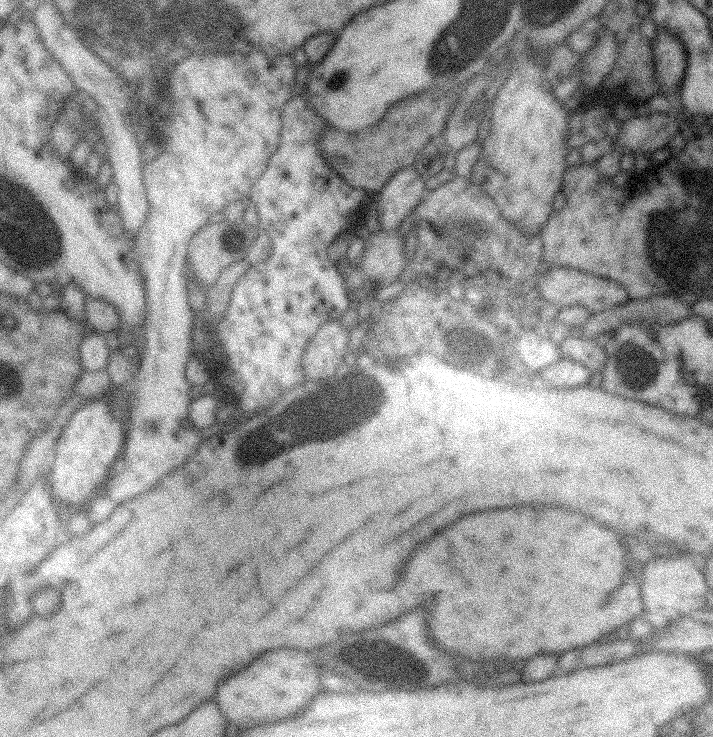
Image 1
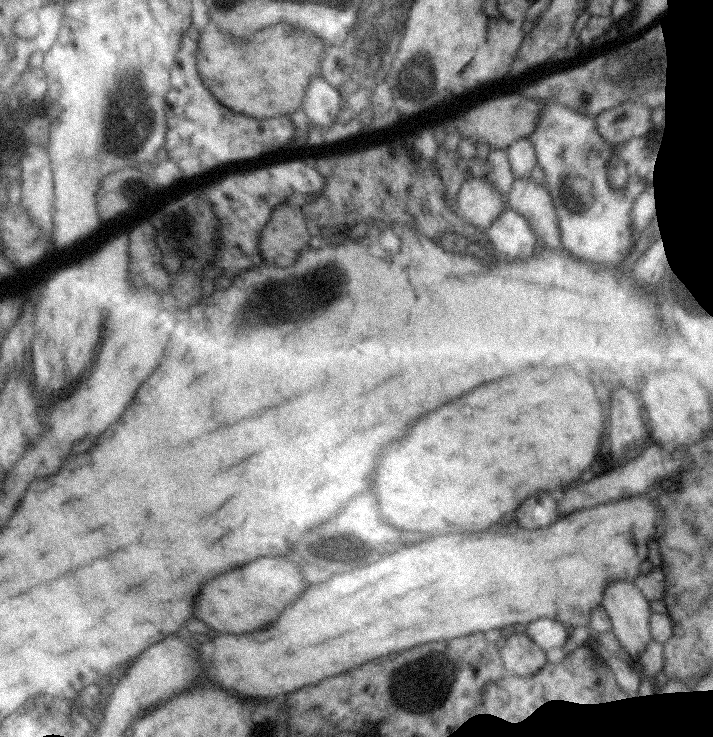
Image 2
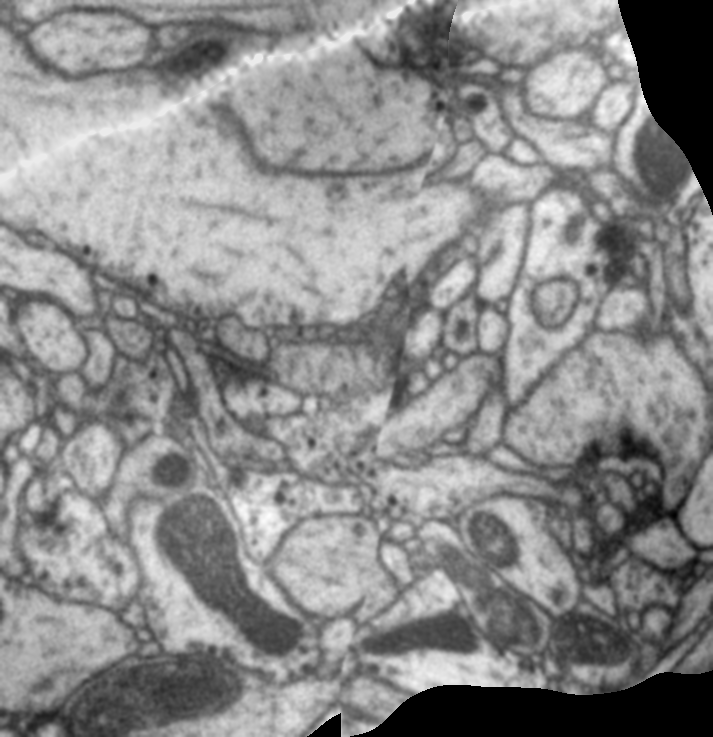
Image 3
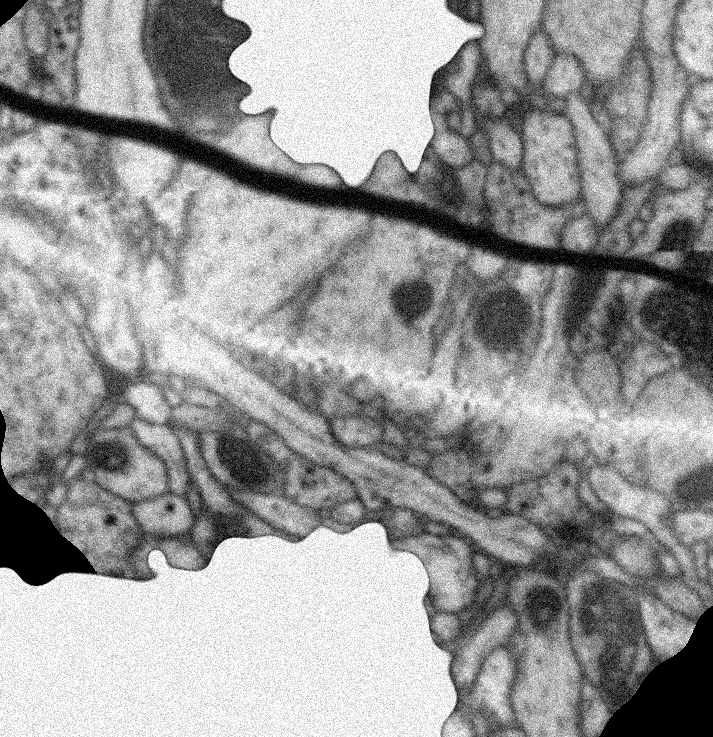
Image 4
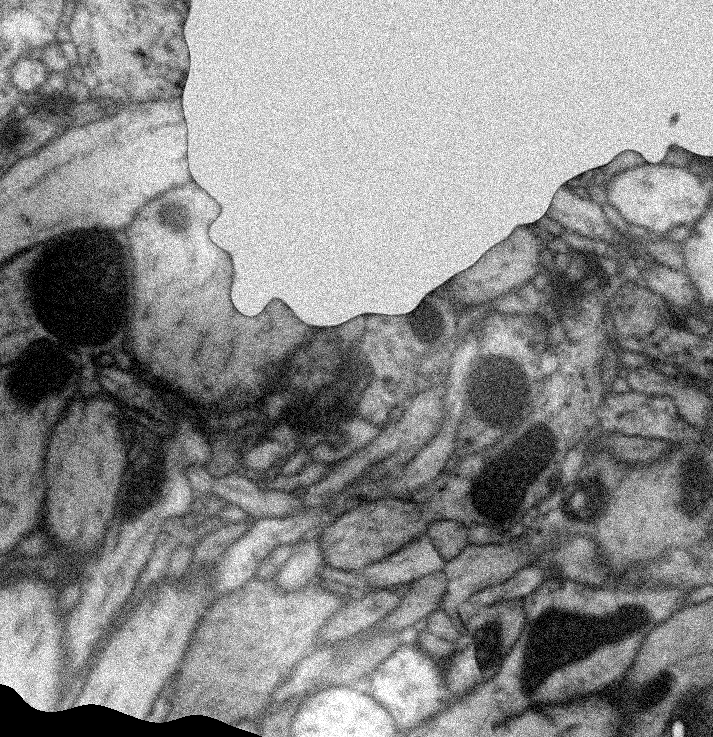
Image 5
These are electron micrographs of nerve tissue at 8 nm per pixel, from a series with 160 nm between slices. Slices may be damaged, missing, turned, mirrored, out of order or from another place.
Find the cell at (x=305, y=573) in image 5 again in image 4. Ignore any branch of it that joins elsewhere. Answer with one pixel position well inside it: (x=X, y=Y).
(x=565, y=75)

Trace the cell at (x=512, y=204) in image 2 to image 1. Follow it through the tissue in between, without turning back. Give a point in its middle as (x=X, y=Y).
(x=581, y=350)

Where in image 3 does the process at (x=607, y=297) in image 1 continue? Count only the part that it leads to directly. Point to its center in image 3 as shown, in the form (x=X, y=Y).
(x=318, y=447)

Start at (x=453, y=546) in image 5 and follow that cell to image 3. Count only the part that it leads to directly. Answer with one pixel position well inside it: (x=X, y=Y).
(x=90, y=457)

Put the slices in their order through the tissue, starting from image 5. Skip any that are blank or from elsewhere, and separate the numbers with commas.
5, 4, 3, 2, 1

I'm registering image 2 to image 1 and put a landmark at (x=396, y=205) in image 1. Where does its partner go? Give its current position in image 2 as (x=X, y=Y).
(x=318, y=132)

